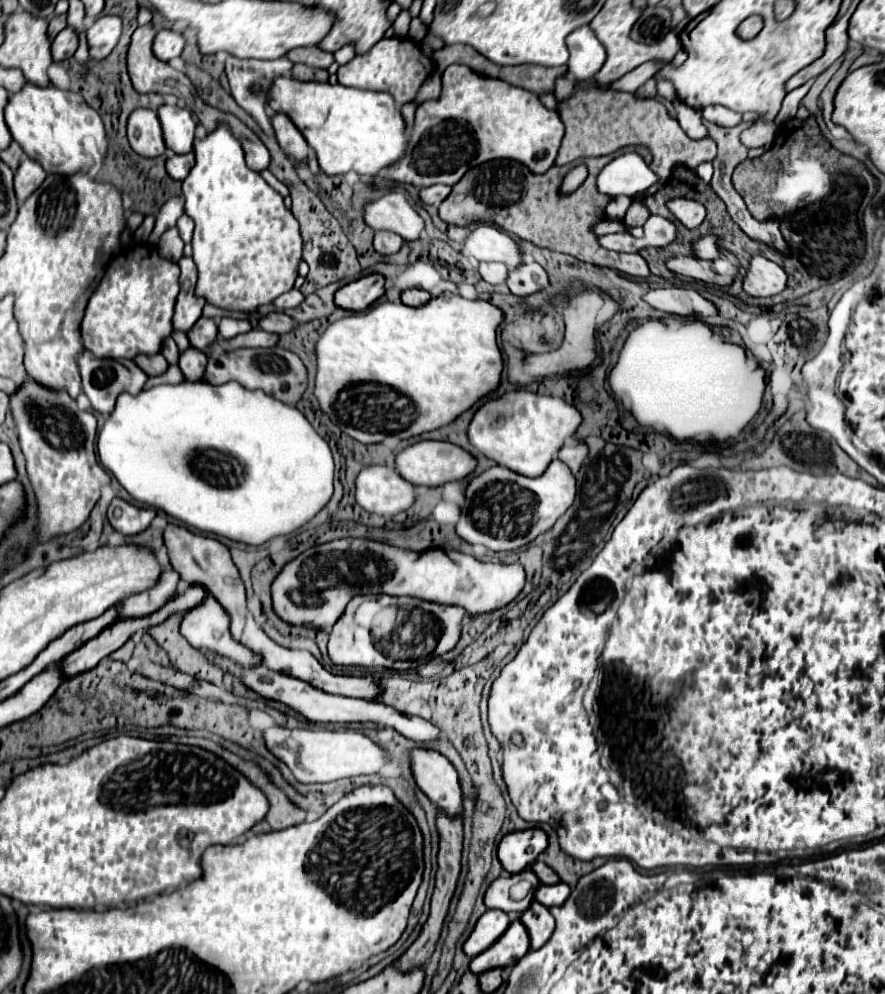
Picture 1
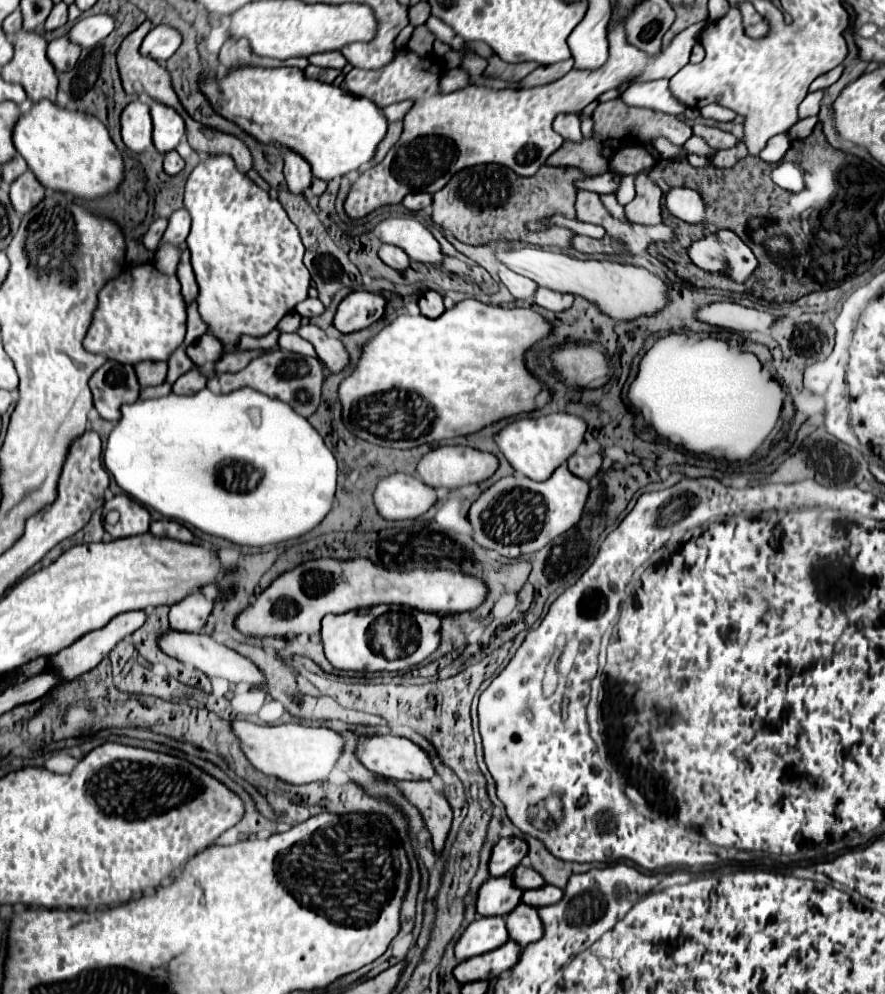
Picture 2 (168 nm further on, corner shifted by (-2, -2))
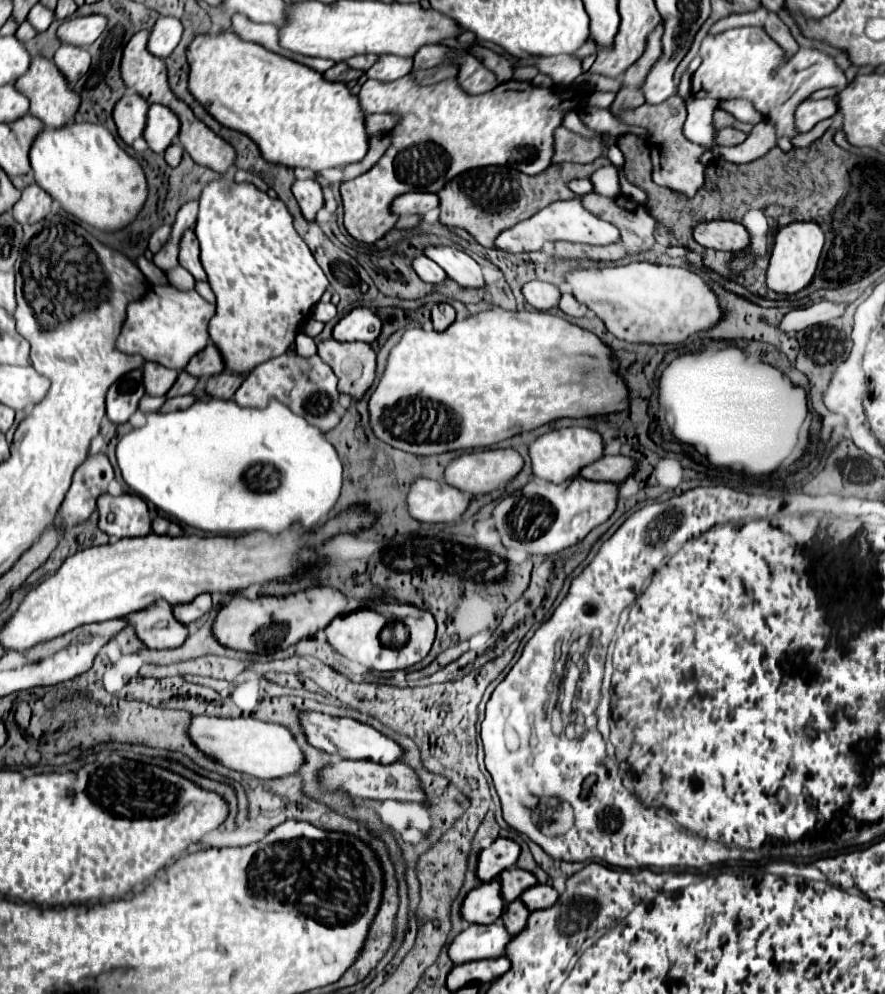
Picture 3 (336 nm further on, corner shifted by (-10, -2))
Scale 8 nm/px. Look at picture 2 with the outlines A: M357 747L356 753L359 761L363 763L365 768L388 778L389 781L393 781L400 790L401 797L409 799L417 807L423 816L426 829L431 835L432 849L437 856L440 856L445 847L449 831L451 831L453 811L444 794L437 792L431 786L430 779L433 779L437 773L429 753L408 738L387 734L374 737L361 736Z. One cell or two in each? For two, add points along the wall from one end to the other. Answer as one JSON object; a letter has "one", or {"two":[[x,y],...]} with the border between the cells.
{"A":{"two":[[393,781],[395,779],[401,781],[424,779],[429,781]]}}

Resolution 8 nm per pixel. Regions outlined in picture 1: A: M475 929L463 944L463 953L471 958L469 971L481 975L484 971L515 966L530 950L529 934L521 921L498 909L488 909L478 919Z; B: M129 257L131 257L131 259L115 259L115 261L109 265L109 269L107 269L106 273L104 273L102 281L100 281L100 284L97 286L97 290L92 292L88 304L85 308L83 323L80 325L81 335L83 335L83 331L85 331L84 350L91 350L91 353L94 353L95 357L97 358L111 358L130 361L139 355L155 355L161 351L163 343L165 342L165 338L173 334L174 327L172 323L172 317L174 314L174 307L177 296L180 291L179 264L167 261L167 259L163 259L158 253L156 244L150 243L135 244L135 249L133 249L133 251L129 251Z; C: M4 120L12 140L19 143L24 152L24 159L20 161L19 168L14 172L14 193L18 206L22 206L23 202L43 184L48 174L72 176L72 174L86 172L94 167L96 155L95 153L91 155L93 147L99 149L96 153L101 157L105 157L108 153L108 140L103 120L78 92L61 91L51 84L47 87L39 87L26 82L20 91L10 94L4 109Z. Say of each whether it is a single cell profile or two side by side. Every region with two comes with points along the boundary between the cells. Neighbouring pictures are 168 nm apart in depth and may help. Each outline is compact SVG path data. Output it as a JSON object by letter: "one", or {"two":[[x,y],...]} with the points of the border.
{"A":{"two":[[513,917],[506,930],[492,944],[471,958]]},"B":"one","C":{"two":[[24,156],[29,156],[35,160],[48,173]]}}

